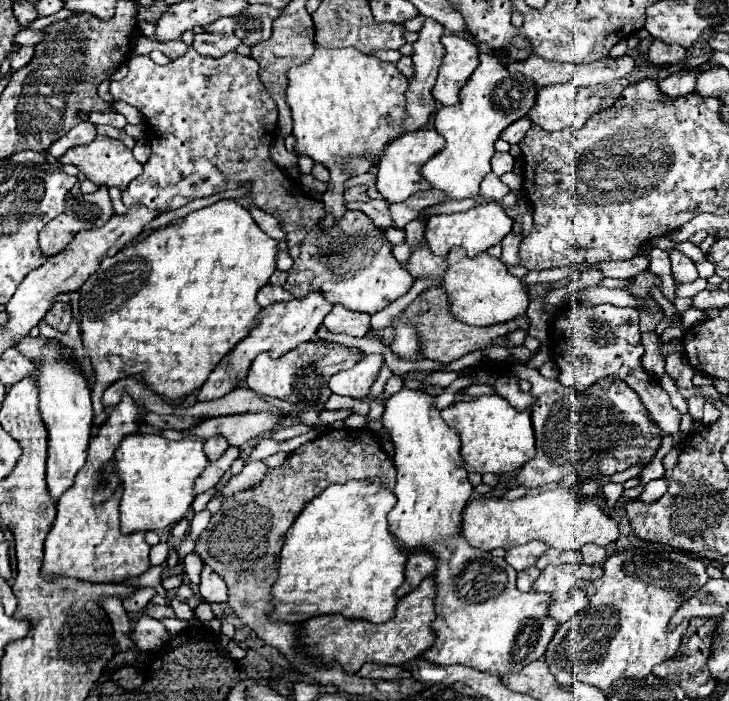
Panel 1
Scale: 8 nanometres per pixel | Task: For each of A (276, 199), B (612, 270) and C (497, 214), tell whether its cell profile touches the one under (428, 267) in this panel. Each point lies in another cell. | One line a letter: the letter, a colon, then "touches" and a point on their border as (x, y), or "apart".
A: touches (408, 271)
B: apart
C: touches (432, 251)

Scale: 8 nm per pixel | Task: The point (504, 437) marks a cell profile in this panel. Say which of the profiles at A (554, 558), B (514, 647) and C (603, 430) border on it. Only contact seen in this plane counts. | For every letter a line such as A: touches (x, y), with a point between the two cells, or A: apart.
A: apart
B: touches (458, 438)
C: touches (534, 440)

